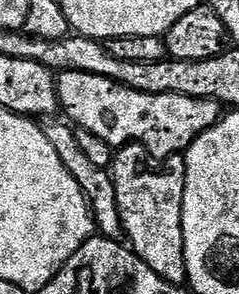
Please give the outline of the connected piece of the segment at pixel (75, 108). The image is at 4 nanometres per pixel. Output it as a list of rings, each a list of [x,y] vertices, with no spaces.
[[[82,72],[57,76],[57,99],[64,115],[77,128],[91,130],[114,150],[125,144],[142,144],[153,156],[180,156],[211,126],[222,119],[223,108],[216,100],[200,100],[179,94],[143,94],[111,78]]]

